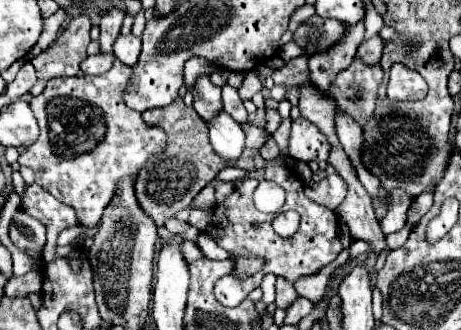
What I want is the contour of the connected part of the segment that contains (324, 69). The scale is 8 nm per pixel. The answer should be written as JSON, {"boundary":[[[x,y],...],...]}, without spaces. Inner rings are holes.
{"boundary":[[[363,22],[357,24],[345,24],[345,34],[327,50],[311,52],[309,58],[309,70],[311,70],[311,82],[327,94],[327,86],[331,84],[331,78],[343,68],[347,68],[355,56],[355,50],[359,42],[365,36]]]}

